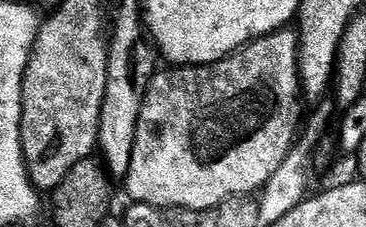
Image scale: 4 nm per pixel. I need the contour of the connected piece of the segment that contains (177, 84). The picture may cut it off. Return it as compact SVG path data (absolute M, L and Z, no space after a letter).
M284 28L248 42L242 50L212 66L176 66L155 73L141 104L133 160L125 179L130 201L160 208L171 206L172 211L208 210L229 198L262 191L297 138L295 104L301 100L298 48L298 33Z

